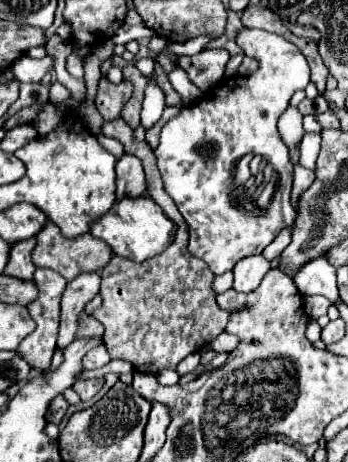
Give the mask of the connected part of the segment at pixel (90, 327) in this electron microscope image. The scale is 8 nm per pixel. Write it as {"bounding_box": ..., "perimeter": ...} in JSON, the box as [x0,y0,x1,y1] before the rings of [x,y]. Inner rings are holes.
{"bounding_box":[76,312,104,338],"perimeter":[[[85,312],[79,315],[79,327],[76,333],[77,338],[102,337],[103,333],[104,326],[101,326],[98,320],[91,318],[91,316]]]}

